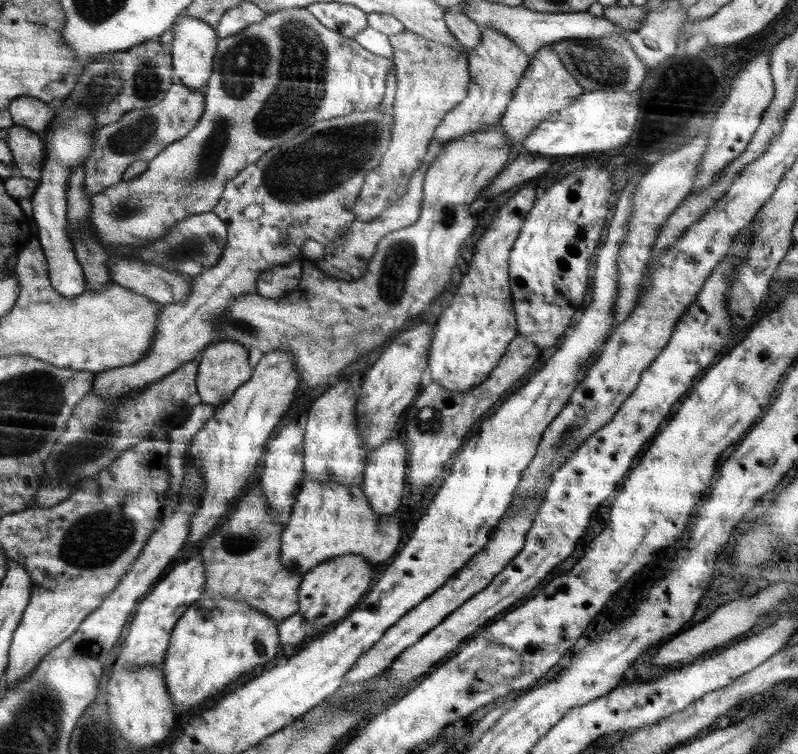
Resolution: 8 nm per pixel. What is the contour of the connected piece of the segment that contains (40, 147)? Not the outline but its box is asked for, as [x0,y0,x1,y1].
[7,125,46,181]

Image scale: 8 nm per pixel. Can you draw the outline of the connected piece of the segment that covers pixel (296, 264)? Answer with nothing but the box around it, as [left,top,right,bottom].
[256,260,302,298]

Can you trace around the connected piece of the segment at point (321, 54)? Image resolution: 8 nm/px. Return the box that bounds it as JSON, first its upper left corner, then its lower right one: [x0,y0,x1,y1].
[92,7,396,256]

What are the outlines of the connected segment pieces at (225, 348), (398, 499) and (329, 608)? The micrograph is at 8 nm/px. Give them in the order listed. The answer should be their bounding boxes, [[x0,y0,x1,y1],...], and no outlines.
[[196,341,252,407],[361,434,407,516],[297,554,374,638]]

